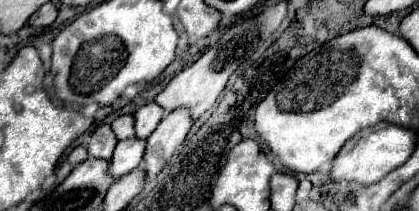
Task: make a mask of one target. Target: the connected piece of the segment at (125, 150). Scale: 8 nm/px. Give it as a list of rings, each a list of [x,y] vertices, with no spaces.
[[[138,137],[126,139],[126,141],[118,141],[112,161],[110,161],[110,173],[114,179],[120,179],[122,175],[130,173],[132,169],[142,165],[142,157],[144,157],[144,141]]]

